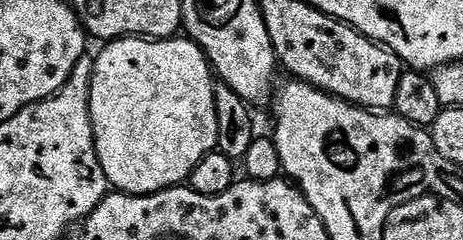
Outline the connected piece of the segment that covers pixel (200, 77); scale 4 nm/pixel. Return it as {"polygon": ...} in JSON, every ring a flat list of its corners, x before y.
{"polygon":[[123,38,121,40,111,40,105,45,106,48,99,56,96,56,94,60,94,77,90,83,90,117,92,118,92,130,94,131,94,145,96,146,96,154,100,158,100,166,104,170,106,175,107,185,111,189,119,192,126,192,130,196,151,196,153,192,159,192,165,188,177,188,185,185,189,181,192,170,196,170,196,166,200,166,200,158,204,158,208,153,215,151,218,147,218,127,216,126,216,98,214,97,214,85,216,83,216,77,210,66,210,59,202,53,202,48,198,44,194,43,189,38,167,38,164,40,155,40,153,38]]}

